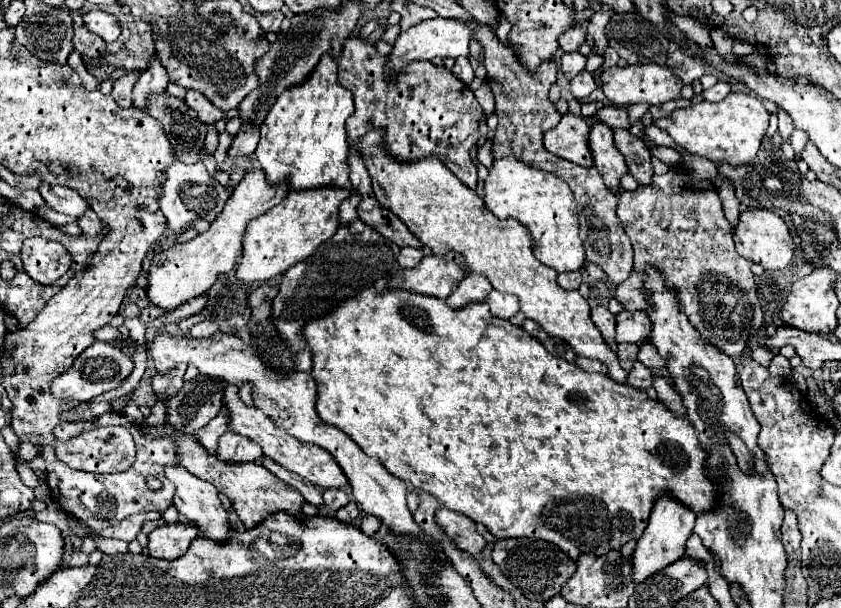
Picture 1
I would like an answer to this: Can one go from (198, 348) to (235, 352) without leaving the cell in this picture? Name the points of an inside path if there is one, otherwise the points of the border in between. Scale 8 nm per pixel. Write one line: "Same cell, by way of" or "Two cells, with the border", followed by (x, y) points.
Same cell, by way of (204, 364)

